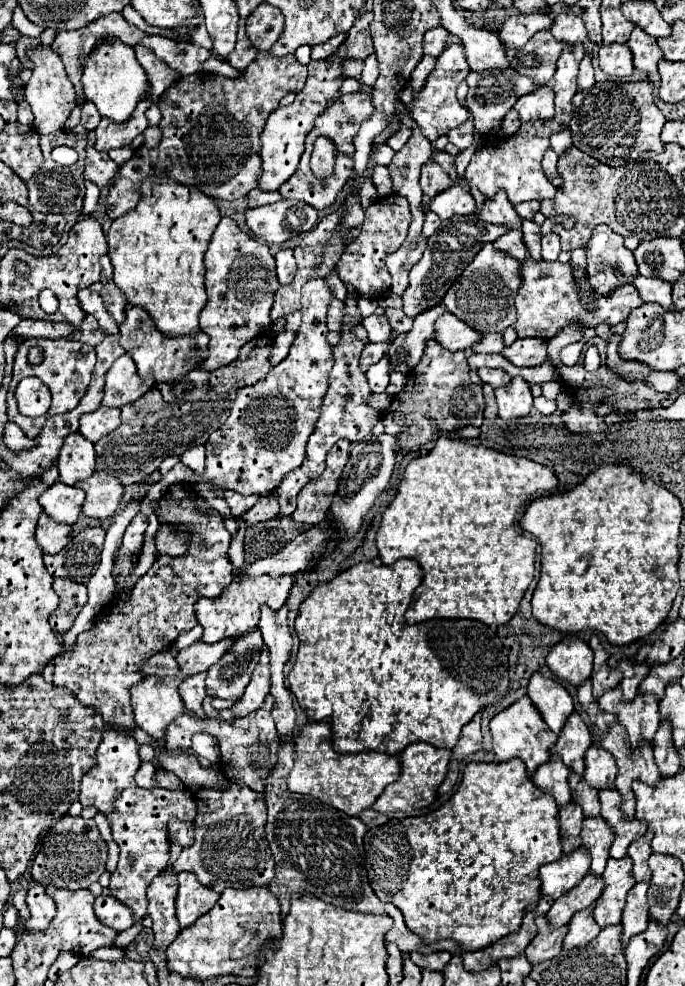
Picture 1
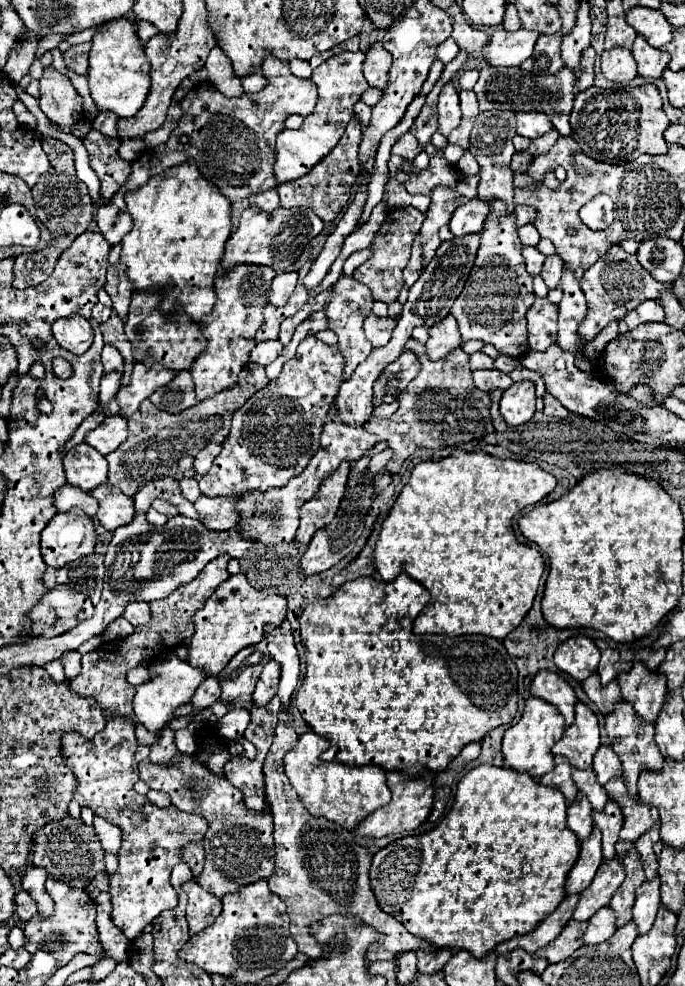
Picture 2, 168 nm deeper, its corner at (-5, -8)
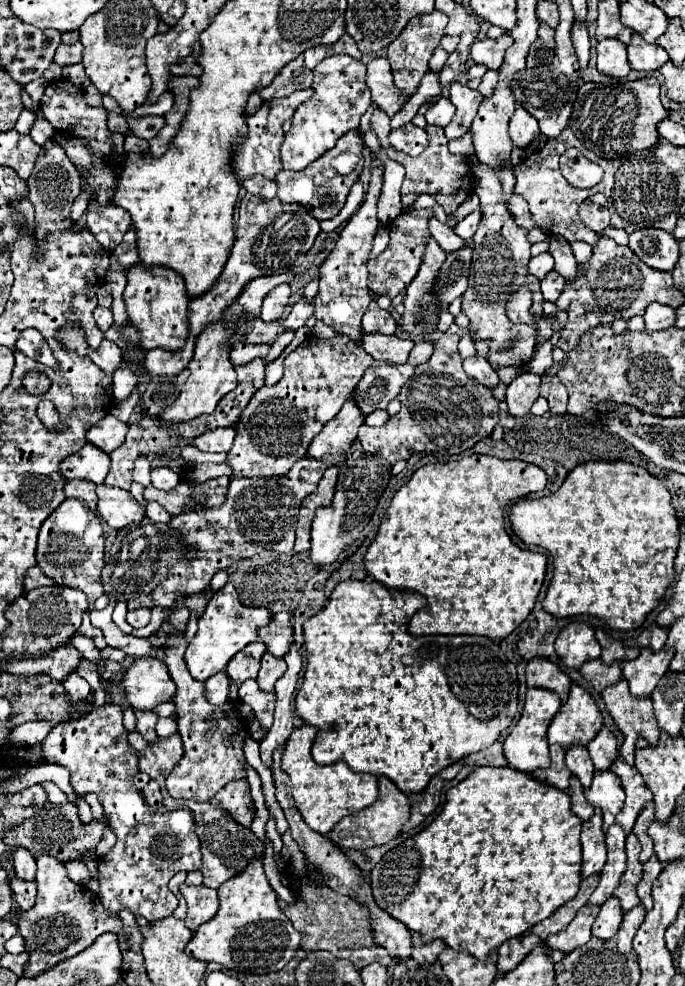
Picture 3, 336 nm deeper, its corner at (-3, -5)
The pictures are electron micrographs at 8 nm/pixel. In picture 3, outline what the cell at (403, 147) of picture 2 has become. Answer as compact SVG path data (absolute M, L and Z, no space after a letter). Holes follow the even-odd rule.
M407 123L391 131L389 141L397 151L403 151L407 155L419 155L427 147L427 133L425 129L419 129L413 123Z

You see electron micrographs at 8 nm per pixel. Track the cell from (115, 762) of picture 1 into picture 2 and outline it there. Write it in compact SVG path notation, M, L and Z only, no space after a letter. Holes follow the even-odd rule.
M119 716L107 718L107 726L93 740L79 734L63 736L63 756L79 782L75 800L123 830L119 870L109 880L109 894L113 904L113 922L121 928L127 940L139 936L163 910L177 906L177 892L169 882L171 870L177 862L181 862L183 844L191 840L201 842L207 832L207 820L203 816L187 814L177 806L159 808L151 804L147 796L133 790L133 784L139 780L139 770L133 760L137 746L135 722Z

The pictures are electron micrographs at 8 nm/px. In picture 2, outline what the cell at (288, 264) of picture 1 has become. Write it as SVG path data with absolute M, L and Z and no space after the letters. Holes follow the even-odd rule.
M283 272L283 274L277 274L273 278L273 286L271 286L271 298L269 298L269 304L273 306L283 306L287 304L289 296L293 294L295 290L295 284L297 284L297 272Z

